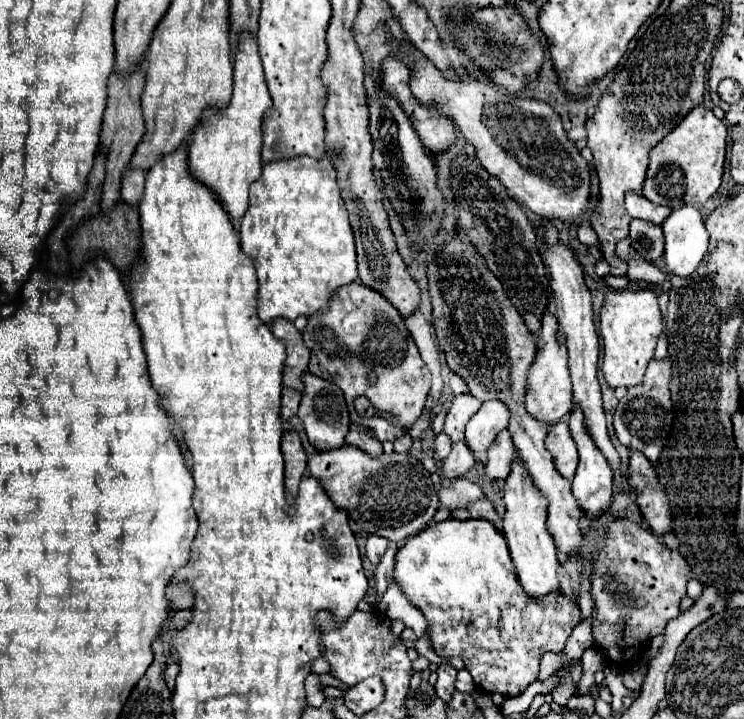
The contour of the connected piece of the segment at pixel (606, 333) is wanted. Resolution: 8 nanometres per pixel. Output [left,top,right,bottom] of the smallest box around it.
[600,290,662,388]

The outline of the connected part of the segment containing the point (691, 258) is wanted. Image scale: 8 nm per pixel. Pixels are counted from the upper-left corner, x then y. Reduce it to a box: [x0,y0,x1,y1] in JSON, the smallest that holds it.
[662,206,708,276]

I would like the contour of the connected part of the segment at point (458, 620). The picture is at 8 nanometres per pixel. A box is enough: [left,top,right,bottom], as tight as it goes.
[394,518,580,698]

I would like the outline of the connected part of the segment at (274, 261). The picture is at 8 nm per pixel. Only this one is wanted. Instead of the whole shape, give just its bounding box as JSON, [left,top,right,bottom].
[240,154,358,324]

